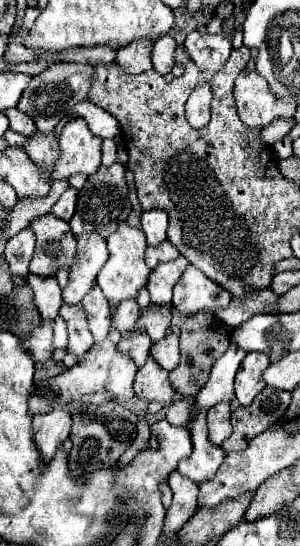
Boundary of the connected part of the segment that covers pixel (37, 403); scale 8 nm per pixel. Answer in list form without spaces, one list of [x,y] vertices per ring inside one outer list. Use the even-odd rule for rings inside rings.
[[[110,338],[92,346],[92,350],[88,352],[88,360],[90,362],[78,362],[76,366],[72,366],[64,374],[54,376],[54,378],[38,384],[34,388],[34,392],[30,394],[30,400],[28,400],[30,414],[32,416],[46,414],[48,408],[52,408],[56,404],[72,404],[72,402],[100,404],[100,402],[112,400],[112,398],[122,398],[124,400],[124,398],[134,396],[132,382],[134,382],[134,376],[136,376],[136,366],[134,366],[132,358],[128,358],[128,354],[122,354],[122,352],[116,350],[116,344]]]

